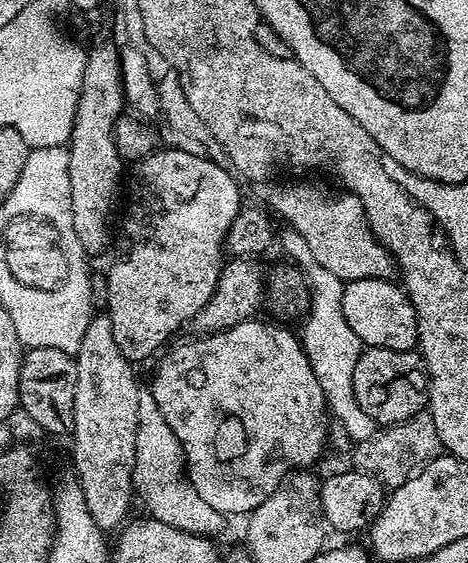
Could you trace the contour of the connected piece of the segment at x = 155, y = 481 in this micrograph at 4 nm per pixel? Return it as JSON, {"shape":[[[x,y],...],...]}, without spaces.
{"shape":[[[143,388],[139,394],[139,424],[136,430],[135,472],[132,473],[132,480],[134,493],[146,508],[144,511],[163,524],[170,524],[180,531],[187,531],[188,534],[212,537],[217,536],[227,522],[226,515],[207,507],[199,492],[190,484],[188,471],[185,469],[185,453],[179,444],[179,438],[165,421],[163,412],[159,411],[159,404],[156,403],[153,392],[147,388]]]}

